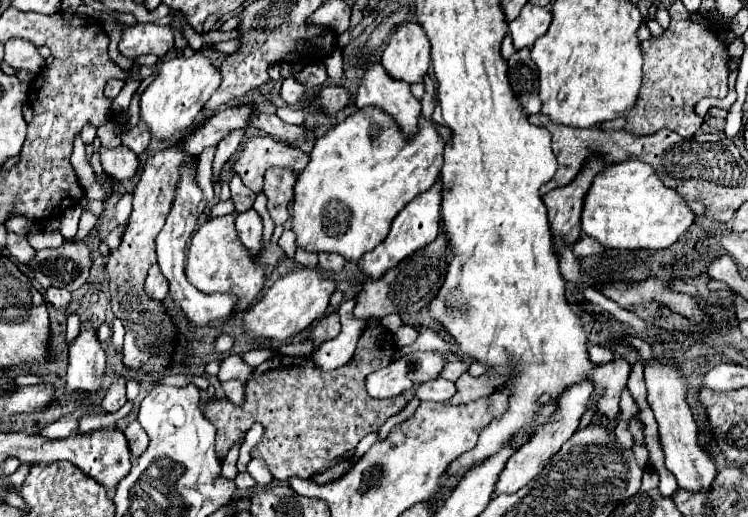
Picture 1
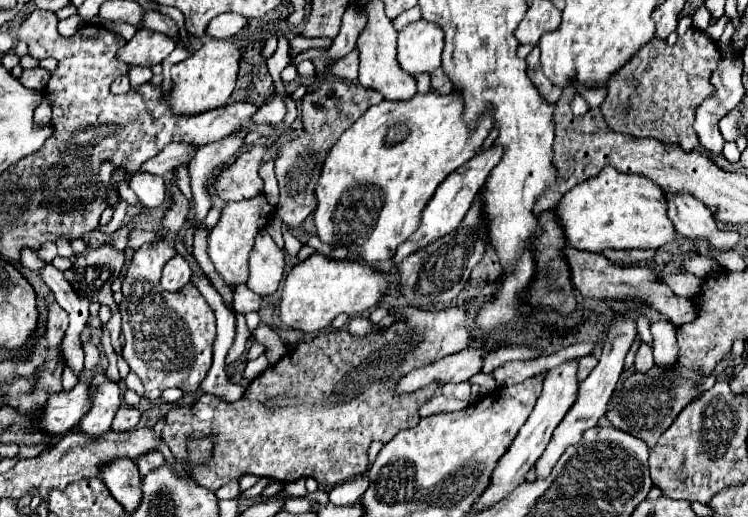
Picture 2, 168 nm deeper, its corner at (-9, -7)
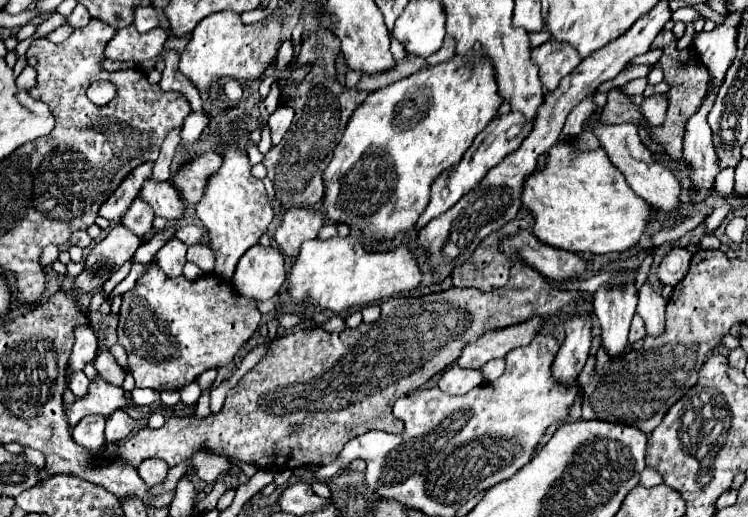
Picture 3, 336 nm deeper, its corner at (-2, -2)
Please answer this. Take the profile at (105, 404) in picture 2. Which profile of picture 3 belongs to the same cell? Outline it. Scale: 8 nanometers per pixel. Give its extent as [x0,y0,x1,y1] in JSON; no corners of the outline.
[72,415,104,449]

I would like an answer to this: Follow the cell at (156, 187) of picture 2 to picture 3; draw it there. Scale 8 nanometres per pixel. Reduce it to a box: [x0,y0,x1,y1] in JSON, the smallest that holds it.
[138,177,184,219]

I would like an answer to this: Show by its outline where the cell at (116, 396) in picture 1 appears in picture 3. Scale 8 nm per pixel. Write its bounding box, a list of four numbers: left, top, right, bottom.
[106,411,136,441]

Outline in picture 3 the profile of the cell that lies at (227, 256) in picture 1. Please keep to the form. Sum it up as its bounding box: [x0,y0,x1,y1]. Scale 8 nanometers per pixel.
[196,145,274,281]

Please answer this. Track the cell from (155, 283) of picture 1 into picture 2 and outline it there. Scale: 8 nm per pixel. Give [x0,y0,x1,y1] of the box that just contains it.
[161,254,191,292]

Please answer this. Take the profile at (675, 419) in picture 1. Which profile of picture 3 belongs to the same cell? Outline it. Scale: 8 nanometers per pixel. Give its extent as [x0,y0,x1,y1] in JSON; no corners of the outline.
[636,283,666,337]

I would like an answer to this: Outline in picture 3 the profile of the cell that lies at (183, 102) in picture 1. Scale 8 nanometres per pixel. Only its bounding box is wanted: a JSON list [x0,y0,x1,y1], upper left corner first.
[178,11,282,91]

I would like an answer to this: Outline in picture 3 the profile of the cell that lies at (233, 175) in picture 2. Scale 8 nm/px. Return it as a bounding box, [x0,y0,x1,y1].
[174,151,224,205]

